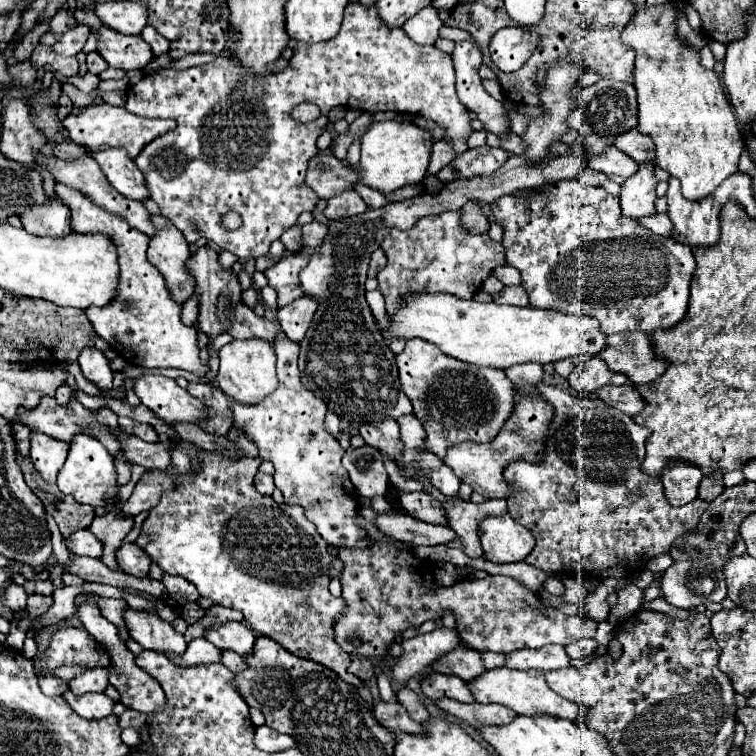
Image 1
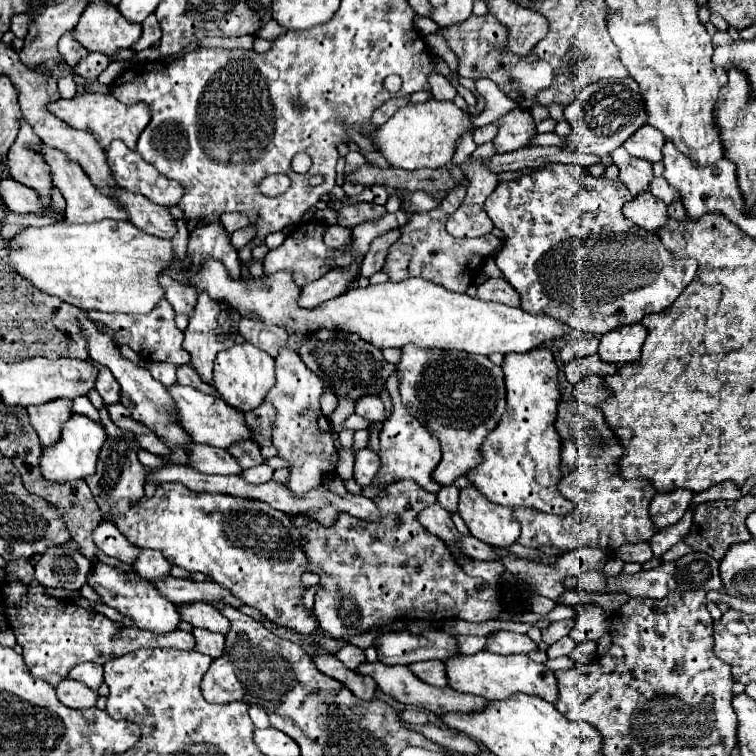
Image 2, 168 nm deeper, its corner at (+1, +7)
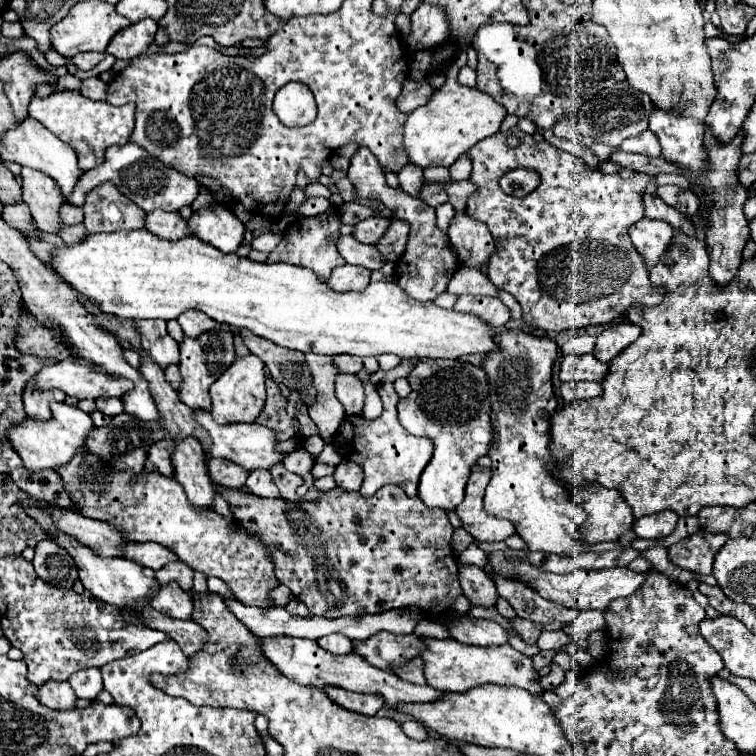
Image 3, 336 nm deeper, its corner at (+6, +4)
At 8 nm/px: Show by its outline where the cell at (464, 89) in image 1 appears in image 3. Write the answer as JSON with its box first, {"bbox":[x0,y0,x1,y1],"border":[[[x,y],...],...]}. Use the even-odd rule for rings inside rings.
{"bbox":[467,127,667,331],"border":[[[513,127],[507,133],[495,133],[493,137],[479,141],[469,151],[469,157],[473,161],[473,173],[469,181],[473,181],[479,189],[469,197],[467,213],[487,223],[495,239],[501,237],[507,241],[503,249],[491,257],[489,279],[495,287],[505,289],[519,301],[523,309],[523,321],[527,325],[543,331],[611,325],[621,319],[631,305],[655,307],[665,301],[667,289],[655,285],[649,279],[645,259],[635,249],[627,233],[627,229],[643,217],[641,193],[649,181],[645,173],[635,173],[631,179],[621,179],[619,175],[603,175],[601,171],[591,171],[581,157],[557,149],[547,141],[537,143],[519,127]],[[509,137],[517,137],[521,143],[517,147],[509,147]],[[513,169],[535,171],[541,179],[537,189],[525,197],[513,197],[501,191],[499,177]]]}

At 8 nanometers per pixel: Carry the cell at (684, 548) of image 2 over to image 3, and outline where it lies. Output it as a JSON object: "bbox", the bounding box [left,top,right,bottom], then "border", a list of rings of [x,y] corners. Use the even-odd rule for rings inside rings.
{"bbox":[669,531,725,575],"border":[[[697,531],[695,535],[689,535],[679,543],[673,543],[669,547],[669,559],[673,565],[681,569],[709,575],[713,567],[713,557],[723,545],[725,545],[725,537]]]}

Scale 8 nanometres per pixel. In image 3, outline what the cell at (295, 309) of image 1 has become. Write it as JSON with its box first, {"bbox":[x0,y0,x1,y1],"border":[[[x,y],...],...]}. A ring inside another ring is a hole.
{"bbox":[327,263,371,293],"border":[[[345,263],[343,267],[335,267],[327,285],[333,289],[333,291],[339,291],[339,293],[345,293],[345,291],[359,291],[363,287],[369,285],[369,275],[371,271],[365,269],[365,267],[359,267],[359,265],[349,265]]]}

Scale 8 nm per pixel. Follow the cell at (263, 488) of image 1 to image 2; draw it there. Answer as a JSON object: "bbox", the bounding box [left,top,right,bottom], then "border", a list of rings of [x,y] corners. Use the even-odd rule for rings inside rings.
{"bbox":[242,464,272,484],"border":[[[260,464],[260,466],[254,466],[254,468],[248,468],[242,472],[242,478],[246,482],[252,482],[252,484],[262,484],[262,482],[268,482],[272,478],[272,468],[268,464]]]}

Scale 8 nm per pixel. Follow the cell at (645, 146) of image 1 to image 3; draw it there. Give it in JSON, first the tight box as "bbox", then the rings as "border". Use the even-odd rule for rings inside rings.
{"bbox":[621,131,661,157],"border":[[[643,131],[637,137],[629,137],[627,141],[623,141],[621,149],[627,153],[639,153],[639,155],[647,155],[647,157],[659,157],[661,155],[659,141],[651,131]]]}

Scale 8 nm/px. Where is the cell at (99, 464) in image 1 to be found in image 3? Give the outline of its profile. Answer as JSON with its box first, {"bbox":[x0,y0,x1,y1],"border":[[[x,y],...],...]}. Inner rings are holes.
{"bbox":[9,403,95,471],"border":[[[51,403],[51,411],[53,411],[51,421],[31,421],[27,417],[25,425],[17,425],[9,433],[15,451],[21,455],[23,465],[29,471],[45,471],[45,469],[55,471],[67,465],[67,461],[71,461],[75,453],[79,453],[85,447],[85,441],[95,427],[89,413],[81,411],[79,407],[69,407],[65,403]]]}

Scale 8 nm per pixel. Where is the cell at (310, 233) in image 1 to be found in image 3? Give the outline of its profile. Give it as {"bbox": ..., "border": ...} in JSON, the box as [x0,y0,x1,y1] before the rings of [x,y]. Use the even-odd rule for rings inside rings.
{"bbox":[337,235,383,271],"border":[[[341,235],[339,237],[337,251],[339,251],[339,255],[343,255],[343,259],[347,263],[361,265],[361,267],[365,267],[369,271],[383,267],[381,253],[377,253],[375,245],[363,245],[355,237],[351,237],[351,235]]]}

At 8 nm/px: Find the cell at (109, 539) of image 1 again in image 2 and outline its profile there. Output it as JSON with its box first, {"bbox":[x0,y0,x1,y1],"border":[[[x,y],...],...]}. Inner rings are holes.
{"bbox":[86,412,146,520],"border":[[[104,412],[100,414],[100,420],[106,428],[106,442],[100,450],[100,458],[98,458],[98,464],[96,464],[96,474],[94,478],[86,478],[86,484],[90,486],[100,510],[102,510],[102,516],[108,520],[110,518],[110,506],[114,506],[120,498],[130,498],[132,502],[138,502],[142,496],[144,496],[144,474],[146,472],[146,466],[140,464],[138,460],[138,450],[140,444],[136,440],[136,436],[128,430],[120,430],[112,420],[110,416]]]}

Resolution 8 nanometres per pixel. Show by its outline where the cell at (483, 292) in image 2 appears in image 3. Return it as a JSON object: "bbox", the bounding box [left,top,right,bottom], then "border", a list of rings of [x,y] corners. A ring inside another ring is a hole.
{"bbox":[455,295,511,325],"border":[[[461,295],[455,303],[455,309],[475,313],[477,317],[483,317],[483,321],[491,321],[491,325],[505,325],[511,319],[511,311],[501,303],[499,297]]]}

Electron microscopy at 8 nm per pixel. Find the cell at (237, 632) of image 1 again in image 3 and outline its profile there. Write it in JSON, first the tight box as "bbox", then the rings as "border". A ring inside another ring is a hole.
{"bbox":[151,585,193,621],"border":[[[161,585],[159,597],[155,597],[155,605],[151,607],[171,619],[189,621],[193,615],[193,599],[179,585]]]}

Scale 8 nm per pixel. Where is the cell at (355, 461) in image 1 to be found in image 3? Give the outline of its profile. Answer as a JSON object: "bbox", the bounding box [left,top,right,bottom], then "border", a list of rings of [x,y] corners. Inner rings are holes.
{"bbox":[333,461,363,491],"border":[[[343,461],[335,467],[333,477],[341,489],[359,491],[359,487],[363,483],[363,469],[353,461]]]}

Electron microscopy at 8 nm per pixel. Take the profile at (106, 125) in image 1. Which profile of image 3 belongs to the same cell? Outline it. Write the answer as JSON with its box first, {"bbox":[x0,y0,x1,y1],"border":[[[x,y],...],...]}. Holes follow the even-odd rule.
{"bbox":[29,91,135,171],"border":[[[57,91],[53,97],[39,99],[33,97],[29,103],[29,115],[41,121],[51,133],[61,141],[69,143],[79,157],[79,169],[89,171],[103,161],[105,149],[109,145],[125,145],[133,133],[135,125],[135,105],[127,103],[113,107],[107,101],[91,101],[79,91]]]}

